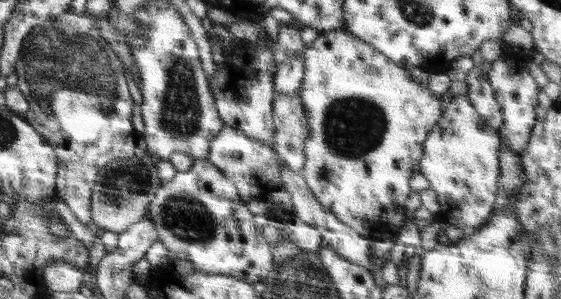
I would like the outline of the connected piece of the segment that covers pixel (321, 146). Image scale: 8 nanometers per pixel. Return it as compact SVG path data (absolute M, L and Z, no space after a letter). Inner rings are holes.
M342 28L320 32L310 47L305 48L303 56L305 58L305 71L303 85L298 94L307 118L309 135L306 137L304 143L305 165L300 173L305 178L310 192L314 194L314 198L318 200L318 203L326 211L334 214L337 220L340 220L346 226L350 226L352 230L358 232L358 234L364 236L369 241L396 239L399 236L400 230L409 221L408 216L406 216L406 201L412 190L408 182L410 182L412 176L420 173L419 160L423 153L423 144L427 139L428 133L442 116L442 111L446 104L444 98L440 99L434 96L430 89L422 87L412 79L410 73L408 73L408 69L394 64L394 62L388 60L382 52L376 50L371 44L356 38L353 34L344 31Z

